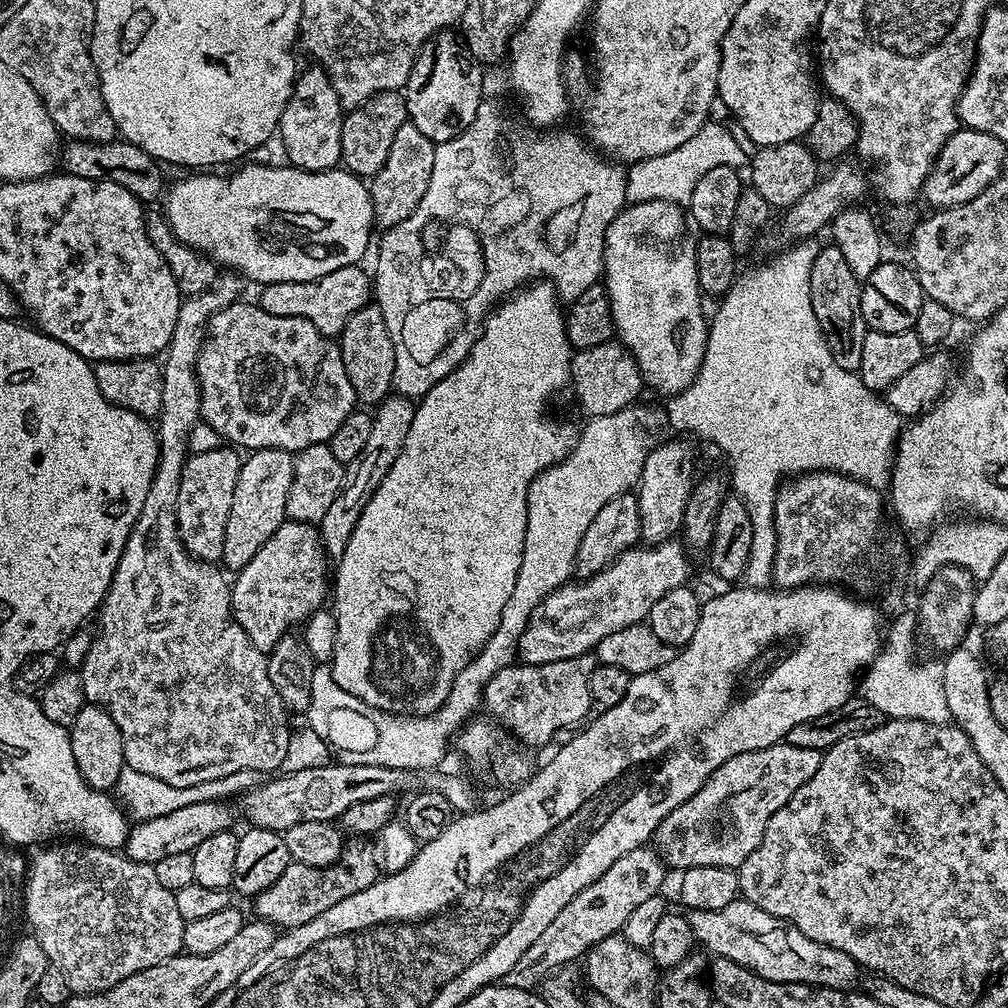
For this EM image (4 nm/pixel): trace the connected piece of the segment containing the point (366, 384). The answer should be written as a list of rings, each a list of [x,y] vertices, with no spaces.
[[[369,302],[350,314],[346,326],[339,334],[338,343],[342,362],[346,366],[346,378],[350,378],[350,386],[354,386],[357,401],[364,406],[375,406],[386,399],[393,391],[396,355],[394,342],[390,338],[390,330],[386,330],[386,318],[382,318],[379,304]]]

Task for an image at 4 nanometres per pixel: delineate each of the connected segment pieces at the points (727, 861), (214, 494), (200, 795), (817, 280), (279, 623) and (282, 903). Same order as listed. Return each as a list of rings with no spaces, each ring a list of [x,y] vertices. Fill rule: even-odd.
[[[781,742],[766,746],[762,750],[738,754],[722,762],[722,766],[718,766],[714,774],[710,774],[698,794],[682,802],[682,806],[678,806],[656,827],[654,847],[660,853],[660,859],[669,869],[683,870],[694,866],[739,869],[740,864],[746,862],[746,858],[750,858],[750,854],[754,854],[754,850],[762,842],[770,818],[774,818],[774,814],[778,814],[778,810],[782,810],[782,806],[786,806],[790,798],[794,798],[799,788],[806,786],[806,782],[814,778],[814,770],[818,770],[821,755],[821,749],[818,748],[803,748]]]
[[[232,446],[206,450],[204,454],[191,453],[184,463],[176,525],[184,549],[198,560],[220,560],[222,541],[226,539],[226,518],[230,518],[230,502],[234,502],[234,486],[238,486],[241,463],[241,453]]]
[[[125,765],[118,776],[115,791],[121,805],[135,821],[149,820],[150,818],[165,817],[171,811],[181,807],[197,805],[198,802],[218,800],[225,801],[237,794],[242,796],[250,789],[256,789],[264,785],[266,774],[258,770],[238,770],[237,773],[228,774],[225,778],[210,779],[208,782],[200,782],[198,786],[174,787],[160,778],[151,777],[150,774],[139,773],[133,767]],[[119,794],[119,795],[118,795]]]
[[[834,246],[827,247],[821,247],[817,251],[814,266],[810,270],[810,302],[814,306],[814,318],[818,318],[818,326],[826,338],[826,346],[830,346],[834,362],[842,366],[842,370],[859,373],[866,331],[860,301],[862,282],[854,274],[854,270],[850,270],[842,250]]]
[[[285,519],[282,526],[278,526],[278,530],[274,530],[274,534],[270,534],[270,538],[266,538],[266,546],[262,546],[262,550],[258,550],[258,554],[254,554],[254,558],[250,558],[250,562],[246,562],[246,566],[241,572],[235,573],[232,585],[232,613],[237,622],[242,626],[242,630],[246,630],[246,634],[250,638],[250,642],[254,642],[254,646],[260,652],[268,654],[275,646],[280,638],[291,633],[297,626],[303,625],[309,616],[314,615],[322,607],[325,607],[326,601],[330,596],[330,557],[324,551],[324,544],[320,540],[319,531],[311,524],[303,524],[297,520]]]
[[[352,838],[345,843],[344,853],[337,864],[325,868],[295,862],[288,864],[286,870],[282,870],[278,882],[266,886],[266,890],[254,897],[255,915],[280,930],[297,928],[318,918],[318,914],[330,910],[330,906],[338,906],[342,898],[350,898],[350,894],[366,890],[381,876],[382,869],[375,847],[367,839]]]

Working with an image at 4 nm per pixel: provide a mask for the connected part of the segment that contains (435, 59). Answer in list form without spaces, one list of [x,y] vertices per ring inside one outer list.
[[[452,30],[437,32],[425,42],[402,89],[409,121],[418,126],[418,130],[422,130],[422,134],[426,134],[426,138],[430,138],[435,145],[453,140],[458,133],[466,130],[466,126],[474,122],[480,101],[486,96],[485,69],[468,52],[463,39],[454,33]]]

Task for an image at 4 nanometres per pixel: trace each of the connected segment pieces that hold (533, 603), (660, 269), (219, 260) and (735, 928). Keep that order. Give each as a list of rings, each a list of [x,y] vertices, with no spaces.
[[[644,403],[630,404],[613,416],[591,417],[588,425],[579,429],[571,454],[532,479],[528,491],[524,561],[518,570],[518,582],[514,582],[514,594],[510,594],[494,634],[454,678],[443,706],[428,716],[379,712],[377,708],[366,706],[362,698],[346,694],[334,680],[331,667],[314,668],[306,724],[325,740],[339,763],[413,770],[432,770],[443,765],[440,763],[444,760],[444,751],[450,748],[450,741],[475,713],[472,711],[481,707],[486,682],[490,682],[498,670],[513,663],[516,644],[530,614],[553,590],[573,579],[578,546],[582,534],[586,534],[586,526],[590,526],[598,510],[602,510],[610,498],[639,485],[644,459],[654,447],[652,427],[668,422],[663,407]]]
[[[651,200],[641,204],[628,204],[623,212],[619,212],[610,224],[604,235],[604,270],[602,273],[602,283],[608,290],[608,297],[612,303],[612,326],[615,335],[624,347],[632,351],[632,356],[636,359],[636,365],[640,367],[640,376],[645,385],[656,392],[661,392],[664,398],[677,396],[698,374],[702,366],[702,358],[706,354],[706,342],[708,341],[709,317],[704,317],[704,304],[700,291],[700,260],[696,256],[697,237],[692,236],[693,229],[690,227],[689,217],[681,205],[669,200]]]
[[[245,163],[243,166],[245,168],[240,168],[237,170],[233,176],[228,176],[223,180],[220,176],[215,176],[217,173],[212,170],[200,170],[195,174],[184,174],[180,181],[177,182],[176,185],[169,187],[167,189],[166,195],[163,197],[162,205],[164,204],[164,208],[162,207],[163,215],[166,217],[168,225],[172,228],[172,233],[177,236],[178,239],[182,241],[184,244],[188,244],[191,248],[196,249],[198,252],[203,252],[205,256],[216,261],[217,265],[226,267],[225,269],[231,270],[233,273],[239,274],[245,281],[248,280],[257,280],[257,285],[263,286],[266,284],[281,284],[282,282],[310,282],[311,280],[317,280],[318,278],[322,278],[326,274],[330,274],[334,270],[342,270],[342,266],[350,266],[351,264],[360,264],[363,261],[363,256],[368,252],[368,243],[372,240],[372,228],[374,229],[374,215],[372,213],[372,193],[370,191],[369,185],[365,183],[361,177],[354,175],[353,172],[345,170],[343,167],[337,166],[335,168],[327,168],[324,172],[307,172],[306,170],[302,170],[301,168],[294,168],[291,166],[285,166],[283,163],[280,164],[248,164]]]
[[[738,898],[730,902],[730,906],[722,906],[722,910],[690,908],[686,915],[692,927],[692,939],[705,953],[738,962],[738,966],[746,966],[746,970],[756,972],[770,982],[817,984],[819,988],[847,992],[855,989],[861,979],[861,969],[846,950],[834,950],[834,946],[806,938],[798,926],[774,914],[766,914],[766,910],[749,900]]]

